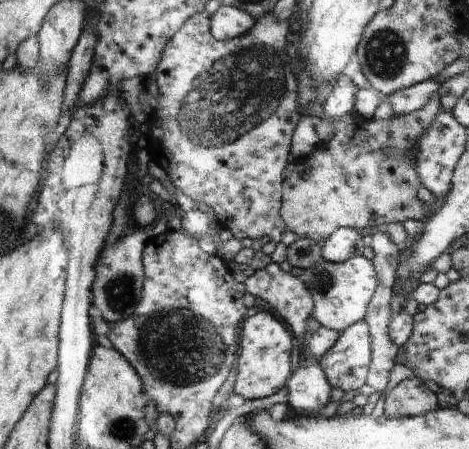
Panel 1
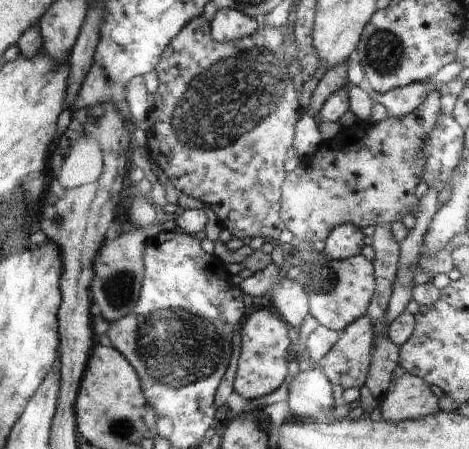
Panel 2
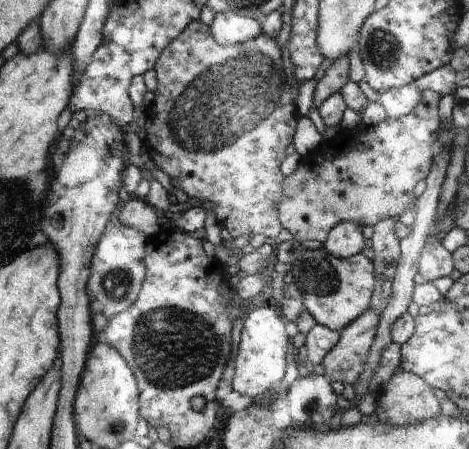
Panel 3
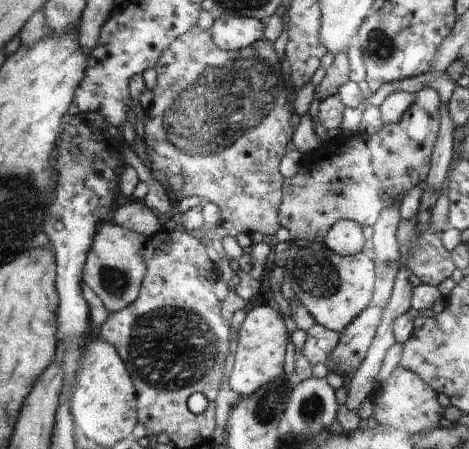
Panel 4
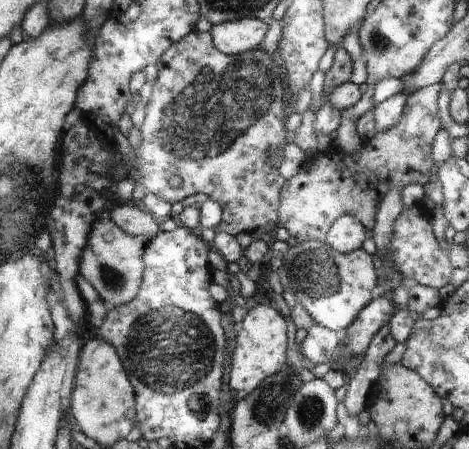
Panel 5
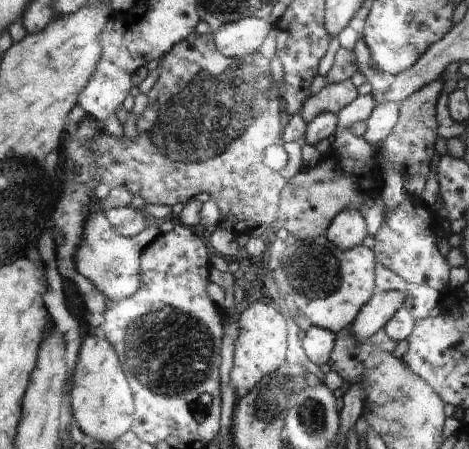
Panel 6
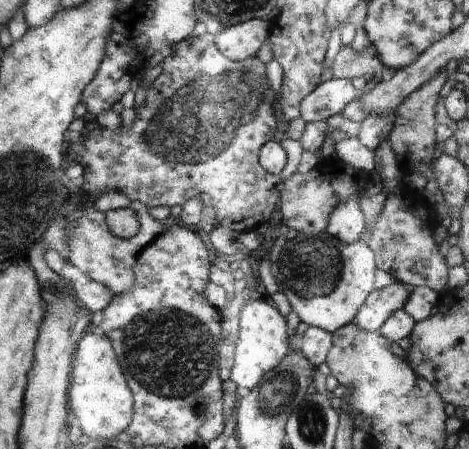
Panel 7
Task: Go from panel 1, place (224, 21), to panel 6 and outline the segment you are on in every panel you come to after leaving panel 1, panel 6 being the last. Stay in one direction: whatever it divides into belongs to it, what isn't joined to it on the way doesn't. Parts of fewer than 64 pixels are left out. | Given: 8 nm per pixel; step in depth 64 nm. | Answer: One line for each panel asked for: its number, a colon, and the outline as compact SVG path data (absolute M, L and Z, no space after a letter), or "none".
2: M221 8L211 24L213 24L213 38L221 44L245 40L247 36L253 36L261 28L259 20L229 8Z
3: M217 14L213 22L213 38L219 46L237 46L263 34L261 22L241 14Z
4: M219 18L211 28L213 42L223 50L247 50L265 38L265 22L257 18Z
5: M243 18L237 22L223 22L211 28L211 34L215 38L215 46L229 54L247 54L251 50L257 50L263 46L265 34L269 30L269 24L259 18Z
6: M245 18L235 24L225 24L213 32L217 48L229 58L245 58L257 54L267 34L271 32L271 22L261 18Z

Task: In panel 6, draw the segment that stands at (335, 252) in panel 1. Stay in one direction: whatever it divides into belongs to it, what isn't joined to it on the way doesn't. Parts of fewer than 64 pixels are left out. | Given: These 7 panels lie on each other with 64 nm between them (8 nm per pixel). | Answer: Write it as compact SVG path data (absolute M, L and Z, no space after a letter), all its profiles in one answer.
M347 208L333 220L327 242L337 244L343 250L353 250L353 248L363 246L365 236L369 236L369 234L367 234L363 214L357 208Z

